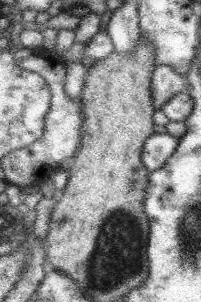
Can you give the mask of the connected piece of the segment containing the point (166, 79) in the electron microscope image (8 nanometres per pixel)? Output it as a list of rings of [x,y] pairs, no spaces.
[[[158,65],[155,67],[150,91],[152,93],[152,105],[155,109],[161,107],[174,95],[185,91],[185,79],[174,71],[170,65]]]

